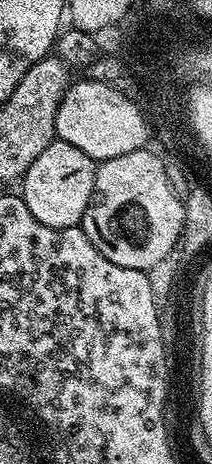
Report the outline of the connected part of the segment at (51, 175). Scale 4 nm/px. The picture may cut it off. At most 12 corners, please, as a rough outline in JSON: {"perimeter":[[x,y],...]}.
{"perimeter":[[54,139],[20,181],[44,226],[77,228],[96,162]]}

